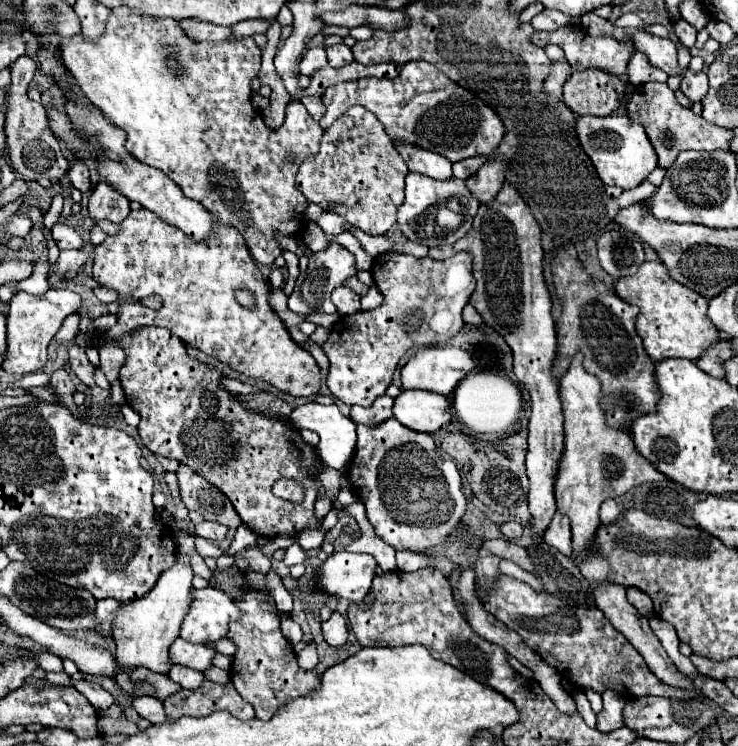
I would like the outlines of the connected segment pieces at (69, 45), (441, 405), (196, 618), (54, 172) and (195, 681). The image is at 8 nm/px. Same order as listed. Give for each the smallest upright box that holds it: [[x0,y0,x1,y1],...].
[[59,7,323,265],[393,391,451,433],[179,587,241,643],[5,55,67,181],[169,665,203,689]]

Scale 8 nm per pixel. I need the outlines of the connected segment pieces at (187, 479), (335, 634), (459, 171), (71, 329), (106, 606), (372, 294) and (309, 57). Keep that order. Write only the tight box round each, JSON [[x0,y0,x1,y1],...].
[[177,465,241,529],[321,611,347,647],[453,157,487,179],[55,313,79,341],[95,599,121,637],[361,287,383,309],[299,47,327,75]]

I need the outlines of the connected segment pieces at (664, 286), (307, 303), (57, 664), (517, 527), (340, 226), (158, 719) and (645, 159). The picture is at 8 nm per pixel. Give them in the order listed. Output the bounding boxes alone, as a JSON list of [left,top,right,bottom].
[[613,261,719,361],[289,243,357,315],[35,651,63,671],[501,521,523,539],[317,213,351,235],[133,697,167,723],[577,115,657,189]]

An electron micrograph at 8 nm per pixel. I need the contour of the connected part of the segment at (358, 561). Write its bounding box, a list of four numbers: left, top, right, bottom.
[319,551,377,601]

